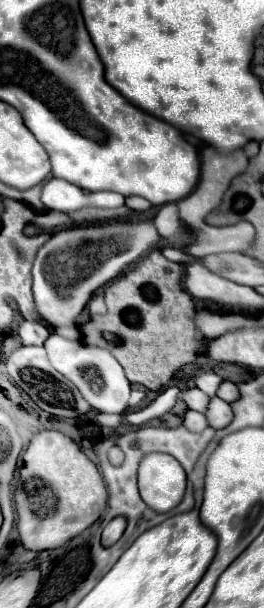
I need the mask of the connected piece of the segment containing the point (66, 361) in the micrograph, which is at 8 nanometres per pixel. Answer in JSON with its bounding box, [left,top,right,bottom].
[44,332,130,414]

